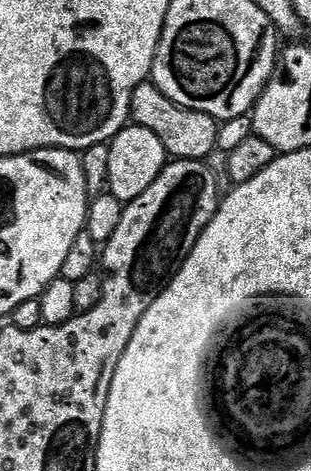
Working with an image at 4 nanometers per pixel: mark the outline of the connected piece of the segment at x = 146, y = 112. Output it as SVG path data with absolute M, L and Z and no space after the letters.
M145 81L142 85L138 85L138 89L134 89L130 109L132 110L131 122L142 129L150 129L150 133L154 133L158 141L162 141L162 145L173 160L204 161L207 160L210 152L217 150L216 142L220 128L218 120L206 113L198 113L198 109L186 109L170 101L170 97L166 97L166 93L162 93L162 89L158 89L151 81Z

